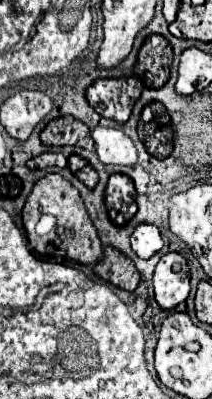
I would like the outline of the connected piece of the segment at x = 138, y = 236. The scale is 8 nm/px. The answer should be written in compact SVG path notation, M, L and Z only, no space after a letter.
M141 223L135 227L135 231L131 235L131 249L137 253L137 257L149 259L161 247L163 247L163 239L161 239L161 233L155 225Z

